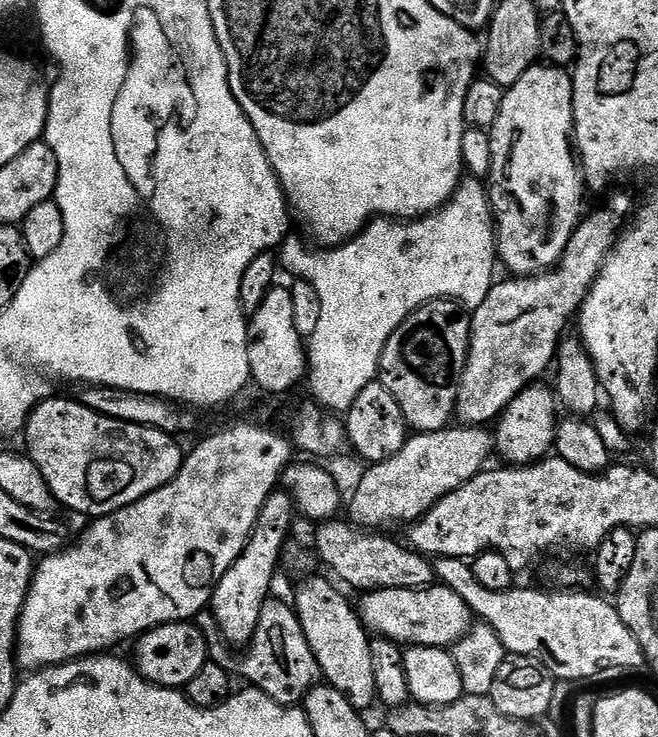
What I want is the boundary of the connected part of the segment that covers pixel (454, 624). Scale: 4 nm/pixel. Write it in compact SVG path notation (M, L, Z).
M439 582L429 588L414 590L374 590L363 593L359 599L360 622L369 633L384 636L401 646L451 649L474 624L472 611L466 602L462 602L454 590Z

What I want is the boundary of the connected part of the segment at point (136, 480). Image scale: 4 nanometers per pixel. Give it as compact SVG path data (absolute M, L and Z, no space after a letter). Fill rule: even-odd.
M76 398L44 400L41 404L39 401L28 415L22 439L28 443L26 455L32 459L34 466L38 466L38 470L42 470L42 478L46 478L46 486L50 486L57 505L65 504L70 511L81 512L87 518L108 516L166 486L183 468L186 455L175 435L150 426L106 418Z

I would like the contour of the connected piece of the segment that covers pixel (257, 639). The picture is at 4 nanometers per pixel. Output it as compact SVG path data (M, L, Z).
M275 598L265 600L256 633L246 645L246 651L248 653L240 664L241 674L248 679L247 683L251 687L266 694L274 702L289 706L299 705L309 689L321 683L320 667L310 650L310 642L306 642L306 634L291 603L283 604Z

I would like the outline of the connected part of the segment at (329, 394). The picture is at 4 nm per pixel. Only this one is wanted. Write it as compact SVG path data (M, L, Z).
M465 175L456 193L442 207L415 220L393 222L377 218L365 224L352 239L335 246L313 246L303 244L295 234L285 236L278 249L279 267L283 271L285 268L289 277L310 282L322 302L318 326L306 344L306 385L312 391L311 399L333 414L347 414L354 406L354 398L377 379L382 350L390 334L402 326L411 312L417 312L431 300L455 300L469 310L482 306L498 276L493 228L492 202L485 181Z

